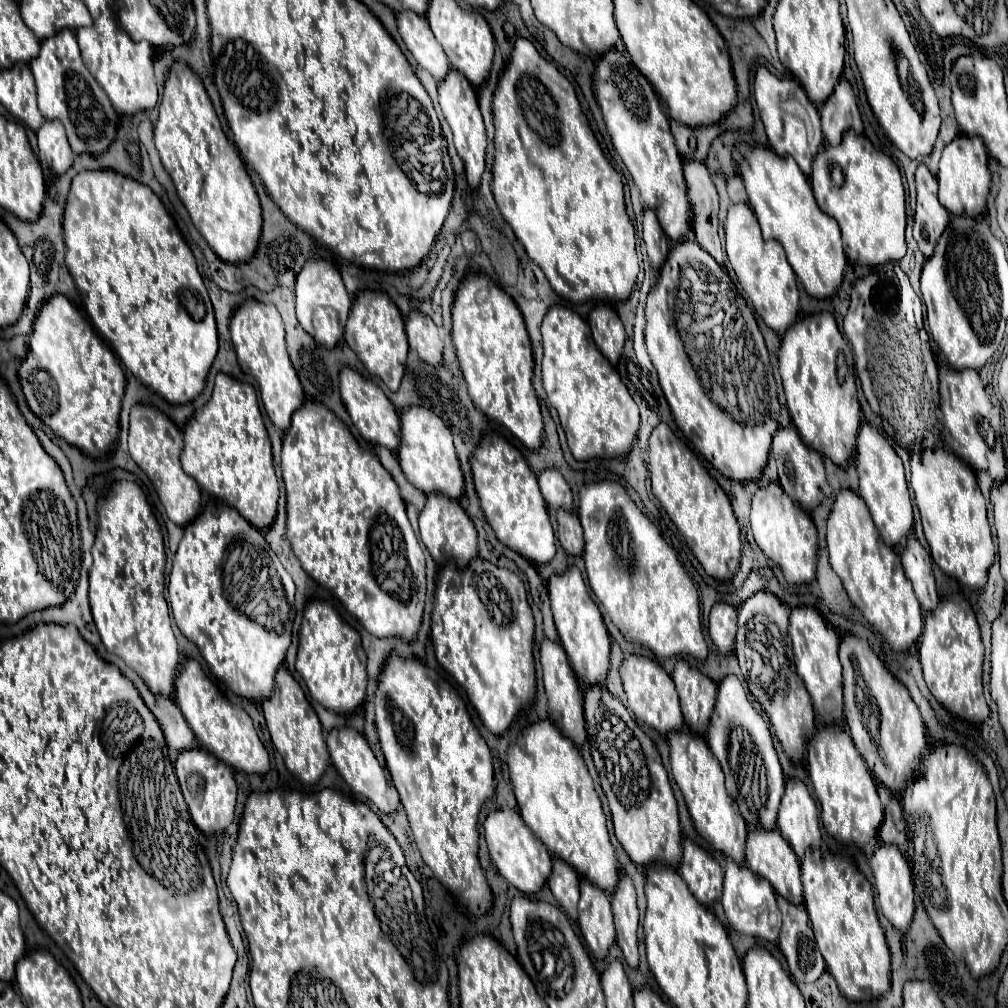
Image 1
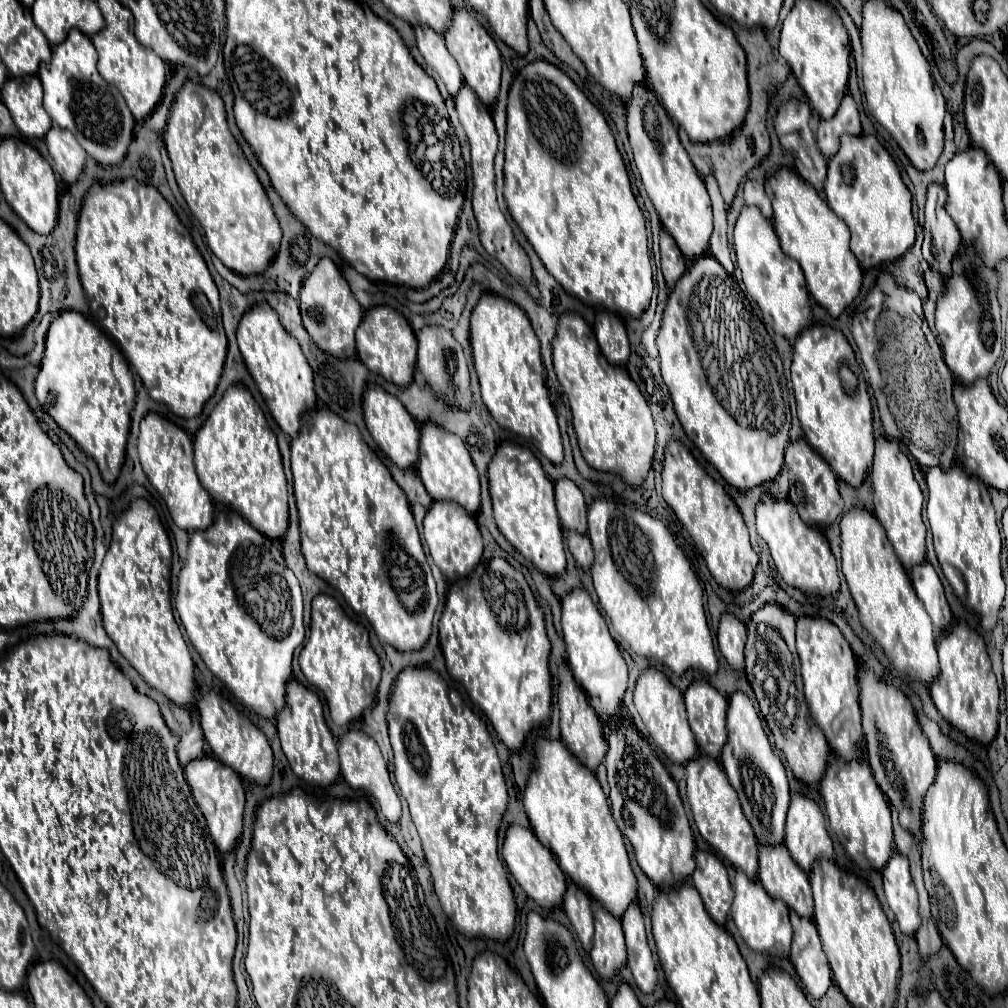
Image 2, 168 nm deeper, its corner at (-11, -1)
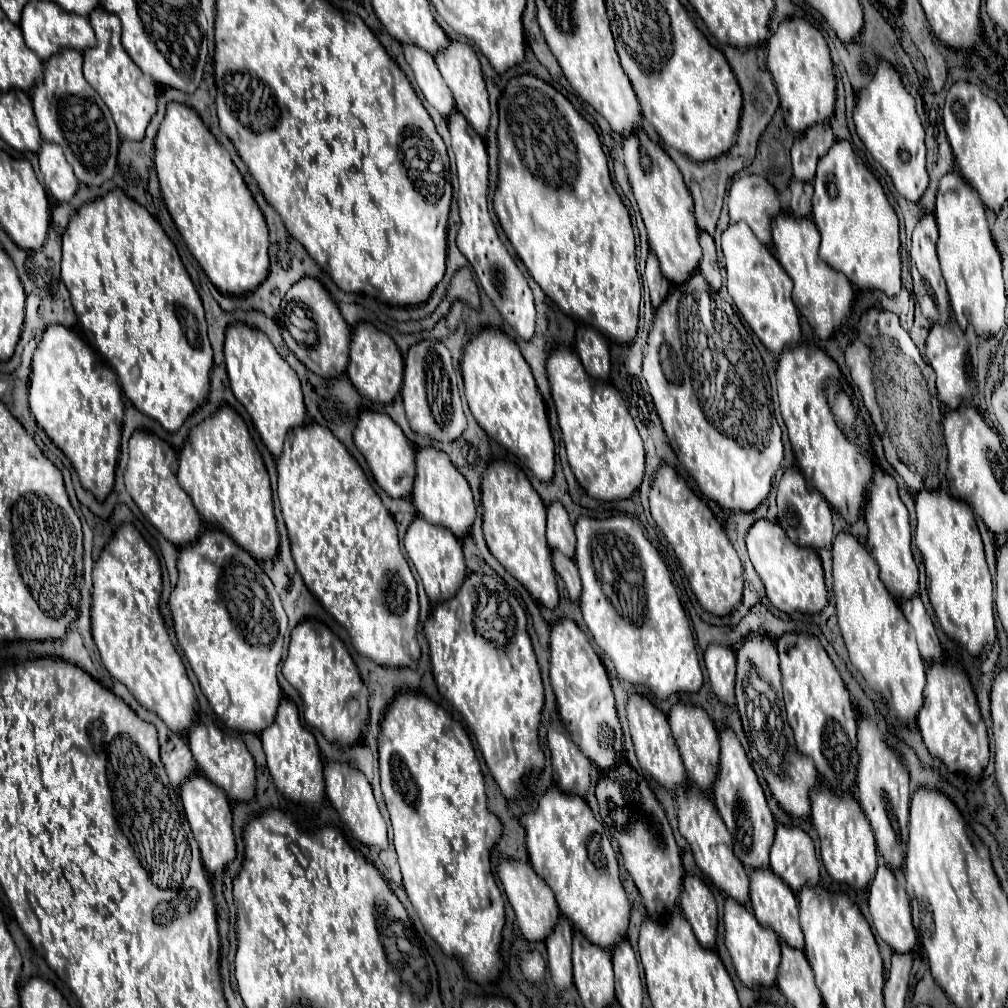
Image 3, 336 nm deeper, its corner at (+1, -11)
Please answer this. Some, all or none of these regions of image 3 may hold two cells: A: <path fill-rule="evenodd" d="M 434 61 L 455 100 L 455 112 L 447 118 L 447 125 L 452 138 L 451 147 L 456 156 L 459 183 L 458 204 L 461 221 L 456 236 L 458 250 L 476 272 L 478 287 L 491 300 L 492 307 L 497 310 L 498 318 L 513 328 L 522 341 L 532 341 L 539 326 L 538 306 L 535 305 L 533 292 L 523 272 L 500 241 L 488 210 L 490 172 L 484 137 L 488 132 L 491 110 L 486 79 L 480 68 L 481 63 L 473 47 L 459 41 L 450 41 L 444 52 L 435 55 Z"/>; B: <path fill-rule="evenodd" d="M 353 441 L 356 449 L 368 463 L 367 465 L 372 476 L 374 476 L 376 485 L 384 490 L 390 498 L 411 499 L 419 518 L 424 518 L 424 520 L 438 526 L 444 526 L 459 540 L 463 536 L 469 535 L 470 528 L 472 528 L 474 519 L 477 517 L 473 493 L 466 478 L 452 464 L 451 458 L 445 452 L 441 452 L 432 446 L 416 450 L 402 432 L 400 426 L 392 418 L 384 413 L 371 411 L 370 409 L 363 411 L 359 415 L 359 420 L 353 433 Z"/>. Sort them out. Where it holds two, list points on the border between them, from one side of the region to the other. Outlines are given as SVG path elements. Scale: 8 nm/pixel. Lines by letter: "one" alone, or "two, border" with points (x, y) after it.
A: two, border (455, 111), (468, 124), (483, 139)
B: two, border (416, 450), (414, 454), (415, 473), (410, 493), (411, 498)

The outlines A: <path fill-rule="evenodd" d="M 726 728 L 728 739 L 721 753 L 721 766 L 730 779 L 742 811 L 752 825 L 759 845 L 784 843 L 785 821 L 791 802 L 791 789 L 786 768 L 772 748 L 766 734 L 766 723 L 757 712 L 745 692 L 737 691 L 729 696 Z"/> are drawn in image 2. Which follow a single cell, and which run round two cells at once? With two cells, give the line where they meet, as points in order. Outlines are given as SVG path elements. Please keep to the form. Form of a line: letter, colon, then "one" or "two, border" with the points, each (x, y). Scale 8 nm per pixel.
A: one

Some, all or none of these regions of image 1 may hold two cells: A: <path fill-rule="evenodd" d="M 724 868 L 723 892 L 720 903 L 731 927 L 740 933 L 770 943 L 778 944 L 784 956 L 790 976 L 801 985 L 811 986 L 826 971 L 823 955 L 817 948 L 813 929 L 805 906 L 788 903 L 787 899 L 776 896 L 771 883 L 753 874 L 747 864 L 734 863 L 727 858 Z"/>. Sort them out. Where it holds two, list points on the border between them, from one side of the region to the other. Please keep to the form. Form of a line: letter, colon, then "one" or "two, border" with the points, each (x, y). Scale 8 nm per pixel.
A: two, border (776, 896), (777, 908), (781, 915), (781, 925), (777, 938), (778, 943)

